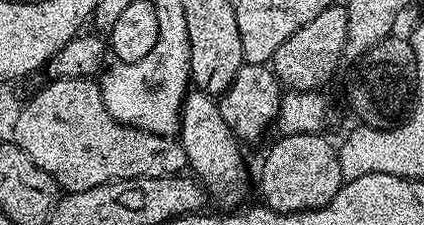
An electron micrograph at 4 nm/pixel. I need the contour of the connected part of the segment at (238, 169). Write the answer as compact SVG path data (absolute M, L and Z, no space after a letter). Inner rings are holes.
M196 88L190 89L185 95L185 103L181 109L179 141L188 169L204 186L206 195L210 199L218 198L225 205L222 207L240 207L237 205L249 194L249 174L245 171L245 158L241 155L243 146L233 130L227 128L227 120L219 116L214 95L204 94Z

